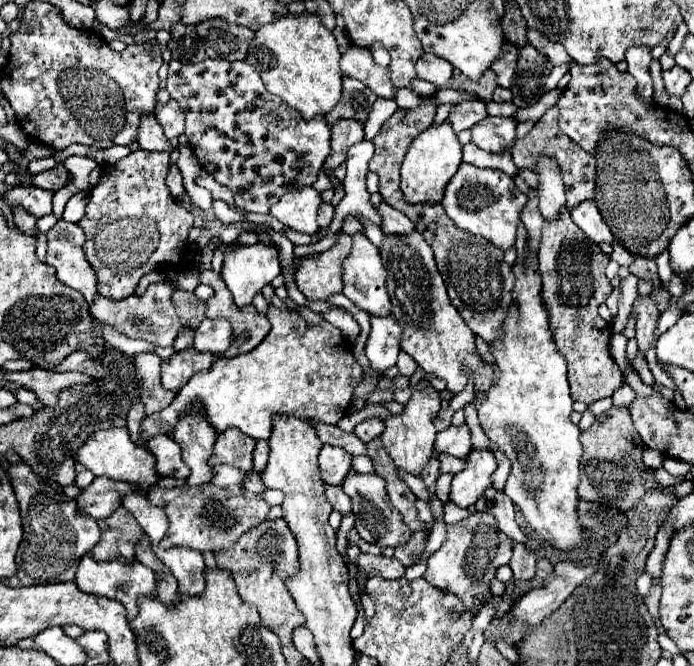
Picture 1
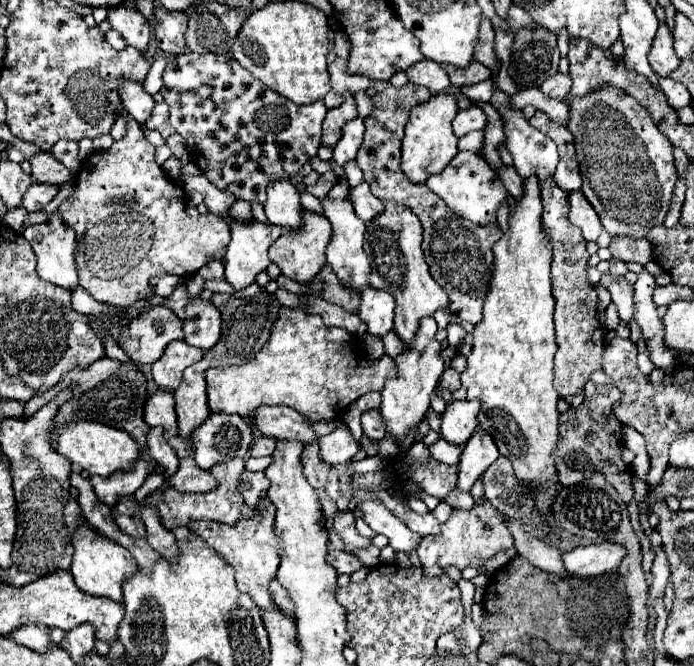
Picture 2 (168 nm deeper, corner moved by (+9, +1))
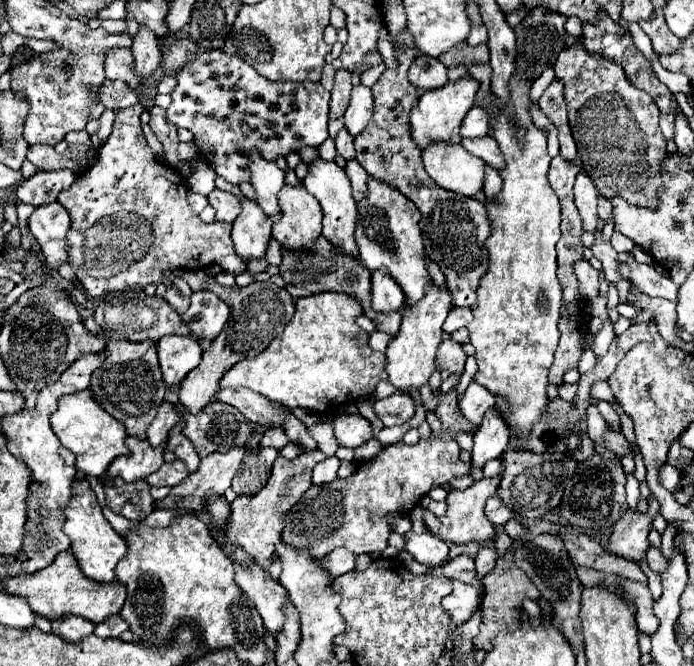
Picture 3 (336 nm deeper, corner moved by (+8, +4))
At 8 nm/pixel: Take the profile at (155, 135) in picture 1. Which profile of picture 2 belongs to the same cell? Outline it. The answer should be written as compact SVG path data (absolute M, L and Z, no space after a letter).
M125 78L117 90L119 90L121 102L125 106L125 112L129 112L139 122L139 126L143 126L143 122L149 118L149 114L155 106L153 98L143 90L143 84Z

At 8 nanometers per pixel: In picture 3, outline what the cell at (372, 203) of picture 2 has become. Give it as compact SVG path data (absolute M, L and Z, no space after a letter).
M350 161L346 163L346 173L352 181L352 189L354 189L354 199L362 201L366 197L366 181L368 181L368 173L360 167L358 161Z

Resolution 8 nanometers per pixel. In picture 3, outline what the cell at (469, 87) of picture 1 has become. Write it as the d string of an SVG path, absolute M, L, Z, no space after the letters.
M458 43L456 47L452 47L450 51L446 51L440 61L450 69L456 65L484 65L490 59L490 51L488 45L478 45L478 47L470 47L468 43Z

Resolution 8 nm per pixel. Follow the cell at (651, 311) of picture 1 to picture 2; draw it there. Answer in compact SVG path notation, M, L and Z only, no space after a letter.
M609 272L603 274L601 286L605 286L611 292L613 302L617 304L619 316L625 322L633 320L633 286L623 276L613 276Z

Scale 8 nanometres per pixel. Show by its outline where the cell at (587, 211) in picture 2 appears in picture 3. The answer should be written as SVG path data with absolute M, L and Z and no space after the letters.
M578 173L574 183L574 203L580 211L584 231L594 233L598 229L598 191L586 173Z

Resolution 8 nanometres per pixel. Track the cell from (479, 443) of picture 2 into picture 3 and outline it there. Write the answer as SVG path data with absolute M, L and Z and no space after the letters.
M496 409L486 411L482 425L474 433L474 447L472 447L472 467L484 467L488 461L500 457L510 441L508 425L500 419Z

